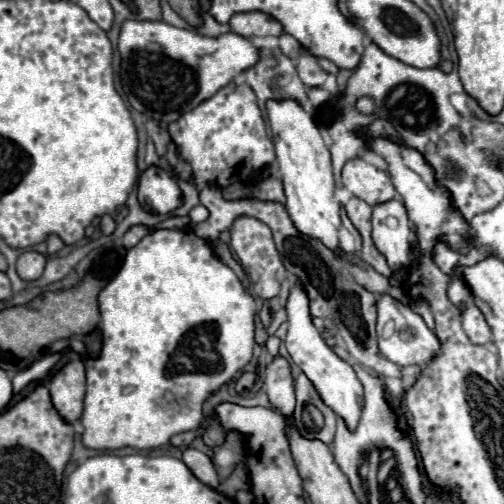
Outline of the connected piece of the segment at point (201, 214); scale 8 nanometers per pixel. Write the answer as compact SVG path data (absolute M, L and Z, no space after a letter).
M198 204L198 206L194 206L188 212L188 218L190 218L190 224L188 226L196 226L196 224L200 224L200 222L204 222L208 218L208 210L202 204Z

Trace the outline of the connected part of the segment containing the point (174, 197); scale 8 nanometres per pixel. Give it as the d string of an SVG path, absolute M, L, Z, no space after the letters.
M150 166L138 182L138 200L146 212L168 214L182 206L182 192L176 180L162 168Z

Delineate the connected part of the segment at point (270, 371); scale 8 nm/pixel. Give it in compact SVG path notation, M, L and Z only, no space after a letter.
M276 356L266 366L264 386L266 386L268 398L274 404L274 408L286 416L292 416L294 402L296 402L294 382L292 382L292 374L290 374L290 364L282 356Z

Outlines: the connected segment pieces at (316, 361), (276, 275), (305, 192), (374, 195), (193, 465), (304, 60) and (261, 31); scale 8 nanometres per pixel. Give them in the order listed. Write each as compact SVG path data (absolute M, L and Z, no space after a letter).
M302 286L292 288L288 304L286 304L286 312L288 312L288 336L284 342L286 342L286 350L292 358L292 362L312 382L320 400L328 408L332 408L332 412L336 416L340 416L344 420L344 424L350 432L354 432L358 426L358 420L360 420L362 404L364 404L364 390L362 390L362 384L360 384L354 368L348 362L344 362L342 358L338 358L334 354L334 350L328 348L328 344L322 340L320 332L312 324L312 316L310 316L310 308L308 308L308 296L302 290Z
M236 218L232 228L230 228L230 234L232 234L232 248L236 250L242 266L244 266L244 272L248 272L252 284L254 284L254 292L262 298L262 300L272 300L278 296L280 292L280 286L286 278L286 270L280 262L280 254L274 246L274 240L272 240L272 230L256 220L256 218Z
M270 100L268 102L268 120L272 124L272 140L276 146L278 158L278 176L284 184L286 210L292 224L300 234L322 242L334 254L338 246L338 228L340 228L340 204L334 198L334 176L330 164L330 152L312 120L310 114L294 100Z
M362 158L348 160L342 170L342 184L370 206L384 204L396 198L396 190L388 172L368 164Z
M186 448L182 452L182 462L190 468L190 472L202 482L202 484L208 484L210 488L218 488L220 480L218 480L218 474L216 474L216 468L212 464L212 460L200 452L200 450L194 450L194 448Z
M302 52L302 54L298 56L296 68L298 68L298 76L300 76L300 80L304 82L306 88L322 86L324 80L326 80L326 76L328 76L328 74L318 66L316 56L312 56L312 54L308 54L308 52Z
M240 12L230 18L232 32L240 36L280 36L282 24L264 12Z

